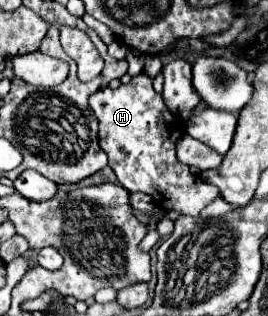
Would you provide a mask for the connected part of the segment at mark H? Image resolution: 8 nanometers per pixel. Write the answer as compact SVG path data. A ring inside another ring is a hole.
M144 71L118 89L104 87L96 91L90 97L90 107L100 121L98 139L102 151L108 155L108 165L118 183L130 193L146 193L158 207L192 217L218 197L216 187L192 175L188 165L176 159L176 141L182 137L182 121L164 105L162 93L154 91L152 77Z

